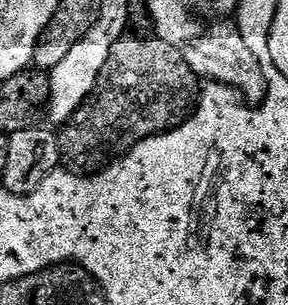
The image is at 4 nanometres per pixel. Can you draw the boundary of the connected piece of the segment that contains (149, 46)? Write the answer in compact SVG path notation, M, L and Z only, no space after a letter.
M124 33L122 38L115 41L109 52L109 60L105 60L105 68L101 68L95 91L83 101L81 108L77 108L65 127L60 129L63 131L58 131L59 153L66 161L68 158L72 162L68 163L76 171L98 172L103 167L110 166L141 140L181 125L197 105L201 82L189 68L189 64L185 64L182 49L154 36L142 38L139 34L131 33Z

